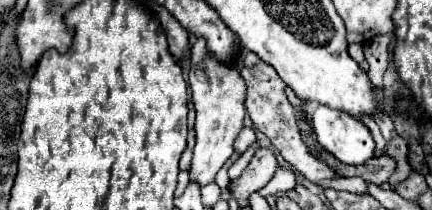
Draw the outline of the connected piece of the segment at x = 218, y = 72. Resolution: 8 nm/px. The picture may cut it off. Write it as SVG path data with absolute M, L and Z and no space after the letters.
M197 38L193 44L191 64L189 64L189 84L191 84L193 104L197 110L197 122L195 122L197 144L193 150L189 178L191 182L205 186L215 180L219 168L233 154L233 144L243 128L243 118L245 118L245 106L243 106L245 88L235 68L223 66L221 62L217 62L213 54L209 54L203 38Z

